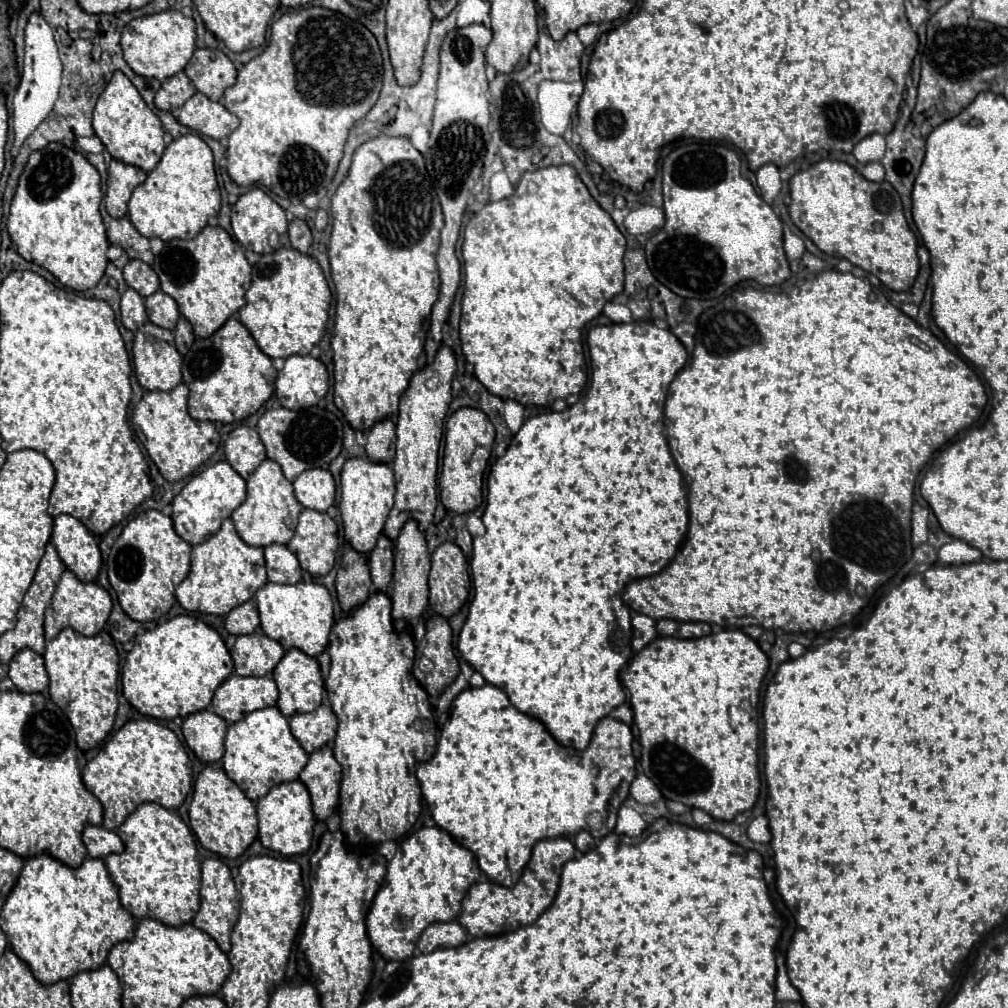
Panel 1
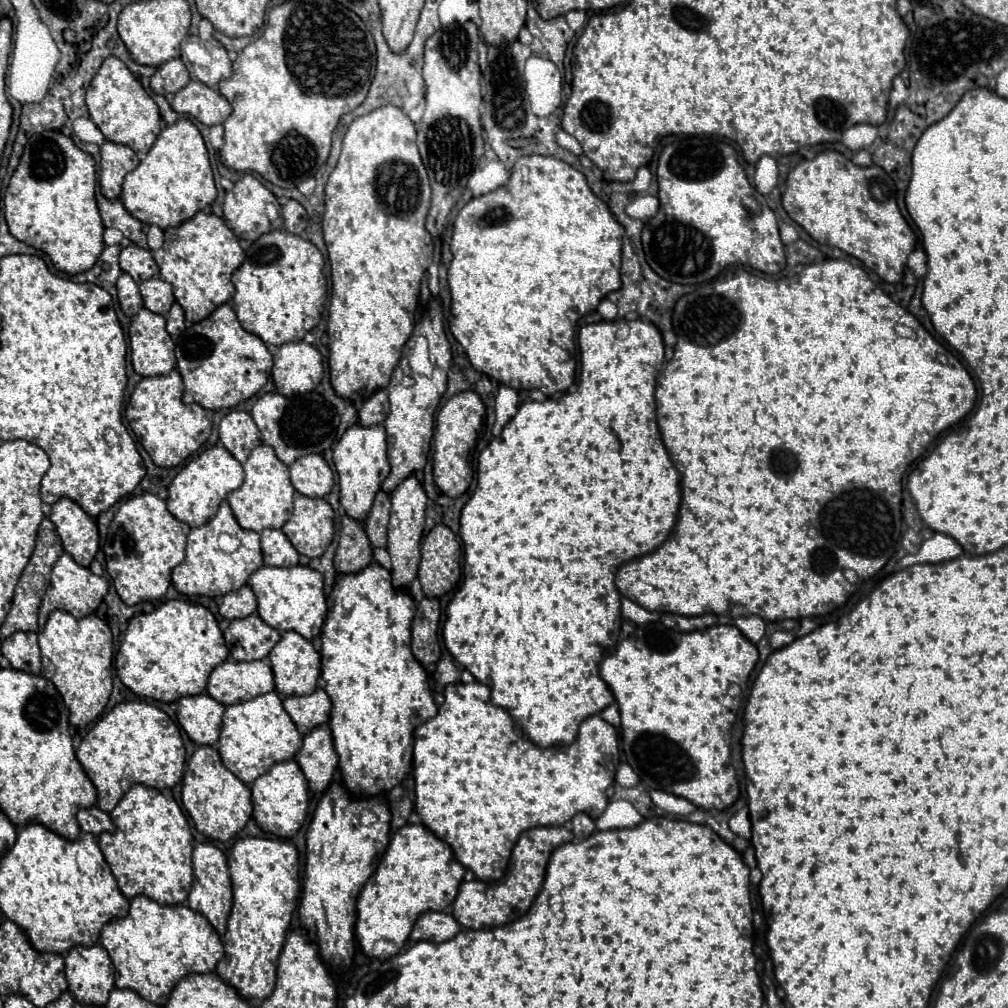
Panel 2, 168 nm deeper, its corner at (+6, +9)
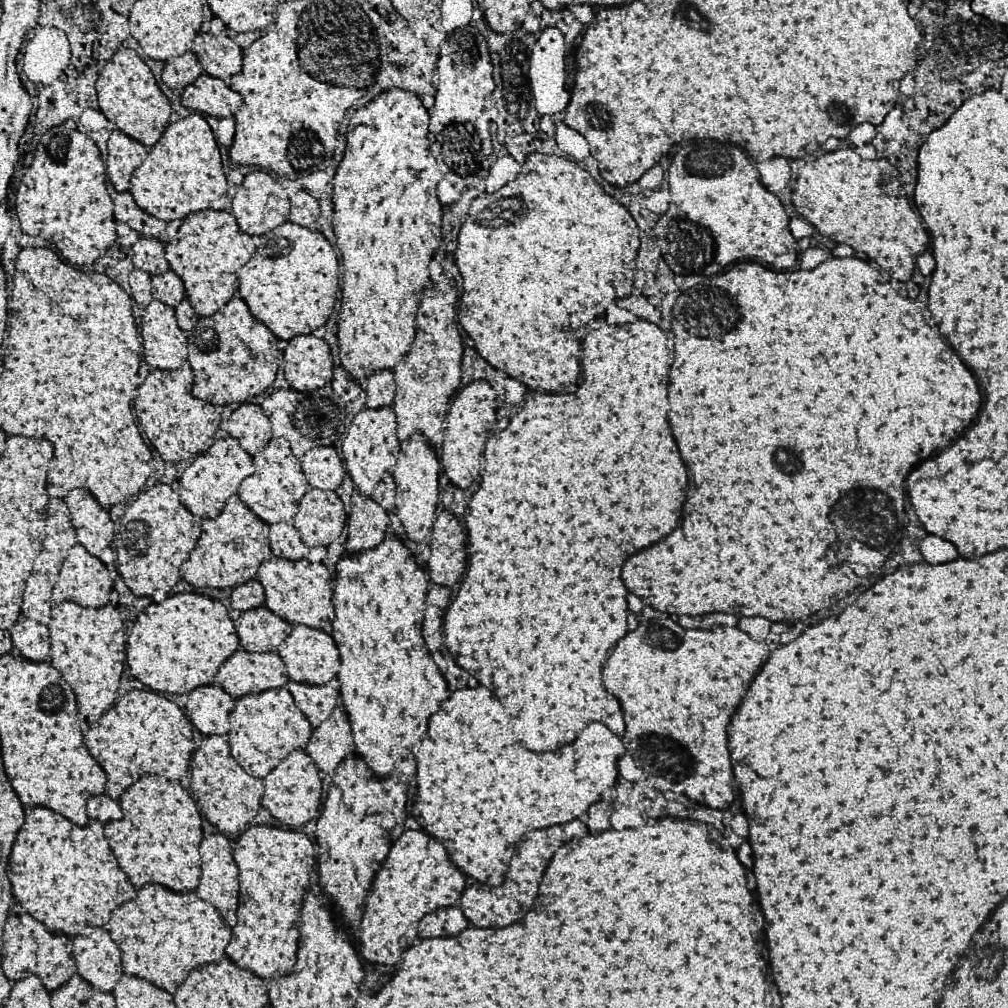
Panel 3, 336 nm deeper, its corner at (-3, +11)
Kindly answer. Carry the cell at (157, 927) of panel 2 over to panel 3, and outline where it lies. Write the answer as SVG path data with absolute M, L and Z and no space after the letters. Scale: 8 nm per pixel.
M159 885L143 887L137 899L115 909L107 931L121 953L125 975L141 977L169 997L175 997L177 987L195 967L223 961L233 937L213 905L197 899L195 893L175 893Z

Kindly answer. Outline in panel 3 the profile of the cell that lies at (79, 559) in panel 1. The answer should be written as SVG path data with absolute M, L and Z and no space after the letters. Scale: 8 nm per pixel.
M73 489L65 499L71 513L71 527L79 545L93 557L109 545L115 531L115 523L107 517L105 509L85 489Z

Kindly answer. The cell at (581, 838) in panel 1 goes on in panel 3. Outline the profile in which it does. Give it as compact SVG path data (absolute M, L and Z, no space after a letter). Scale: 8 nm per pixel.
M597 801L589 807L589 829L591 831L605 831L609 829L609 817L613 815L613 805L605 803L605 801Z

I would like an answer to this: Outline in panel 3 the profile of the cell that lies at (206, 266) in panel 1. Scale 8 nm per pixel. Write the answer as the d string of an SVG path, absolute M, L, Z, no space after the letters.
M197 211L189 215L179 231L165 243L165 259L173 273L185 283L185 295L199 317L213 317L237 293L237 269L255 257L255 247L247 233L241 233L229 211Z

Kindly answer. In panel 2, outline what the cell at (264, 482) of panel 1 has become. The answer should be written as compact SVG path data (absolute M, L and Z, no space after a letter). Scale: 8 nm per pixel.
M258 445L242 467L246 479L238 491L228 495L228 503L236 521L240 523L240 527L256 533L262 533L264 529L282 529L282 525L292 515L292 503L296 495L296 489L290 483L288 467L276 457L274 449L268 445Z

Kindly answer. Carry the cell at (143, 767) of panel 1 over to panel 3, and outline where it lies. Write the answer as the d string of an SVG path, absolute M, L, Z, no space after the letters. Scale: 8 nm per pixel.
M131 691L121 697L84 734L83 744L109 777L107 795L119 801L123 791L147 775L161 775L180 783L188 773L189 757L197 749L191 719L169 699L153 691Z

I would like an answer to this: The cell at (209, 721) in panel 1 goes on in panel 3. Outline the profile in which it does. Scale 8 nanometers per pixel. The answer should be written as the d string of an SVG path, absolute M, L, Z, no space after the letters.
M215 685L197 687L189 695L191 721L203 735L229 737L235 699Z

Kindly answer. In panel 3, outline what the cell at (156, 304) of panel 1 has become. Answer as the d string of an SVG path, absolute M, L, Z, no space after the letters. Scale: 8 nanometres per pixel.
M173 271L157 275L151 279L151 297L155 301L161 301L163 305L169 305L171 309L175 309L179 305L179 301L185 297L183 281Z

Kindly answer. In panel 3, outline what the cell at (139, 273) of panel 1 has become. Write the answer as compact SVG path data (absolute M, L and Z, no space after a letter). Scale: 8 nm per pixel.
M139 237L133 245L133 265L145 271L149 277L169 271L169 263L163 259L163 247L155 237Z

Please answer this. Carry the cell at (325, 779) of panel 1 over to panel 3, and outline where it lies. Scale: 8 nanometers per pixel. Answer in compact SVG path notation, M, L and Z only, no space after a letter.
M337 709L331 719L313 731L313 737L305 751L321 773L331 775L337 765L349 755L351 743L349 719L341 709Z

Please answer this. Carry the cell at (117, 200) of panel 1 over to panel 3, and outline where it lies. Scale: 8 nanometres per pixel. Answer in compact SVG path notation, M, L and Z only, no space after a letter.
M113 131L107 149L109 149L107 177L117 193L125 193L129 189L129 177L141 165L141 155L145 153L145 147L135 139L127 137L125 133Z

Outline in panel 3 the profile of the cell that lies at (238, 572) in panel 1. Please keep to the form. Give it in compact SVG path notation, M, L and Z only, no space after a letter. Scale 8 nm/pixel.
M233 495L217 517L203 521L203 535L189 559L181 565L181 577L197 589L233 589L237 585L243 585L245 581L255 579L261 561L269 559L269 525L257 519L257 515L253 515L239 501L239 497Z

